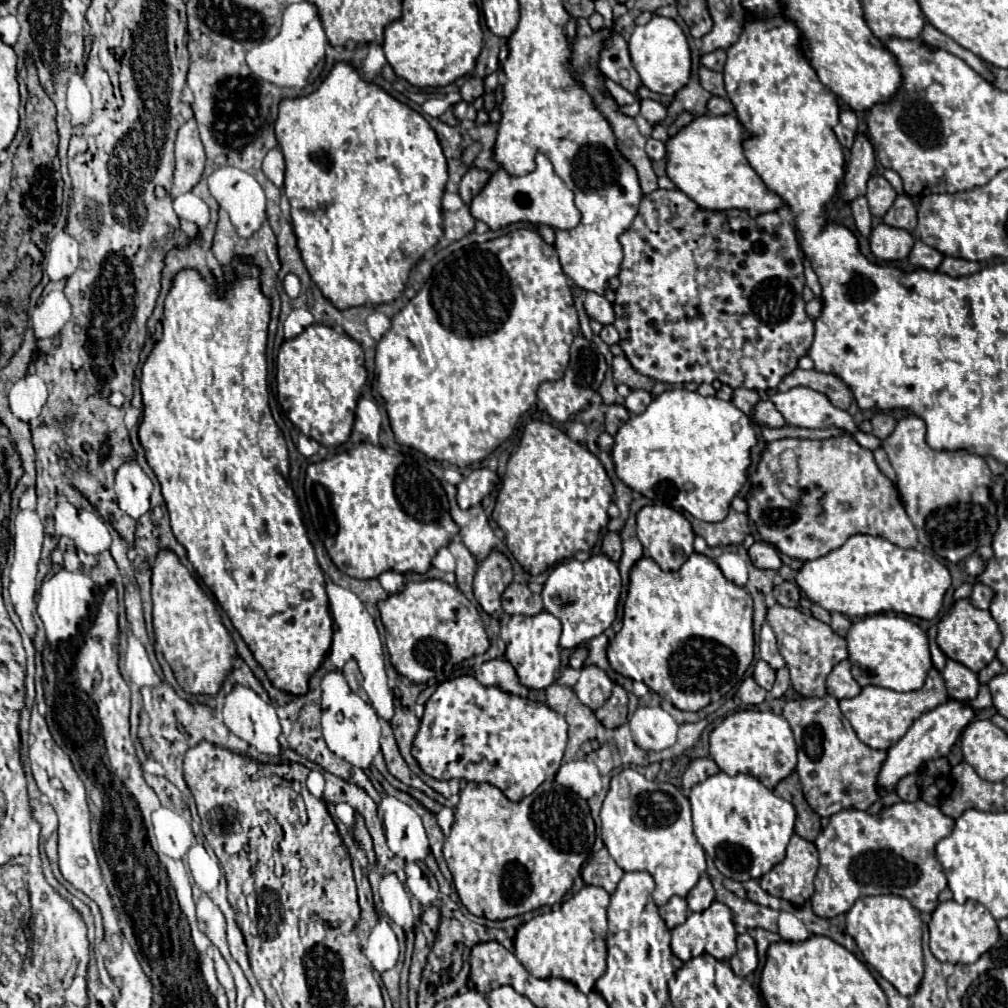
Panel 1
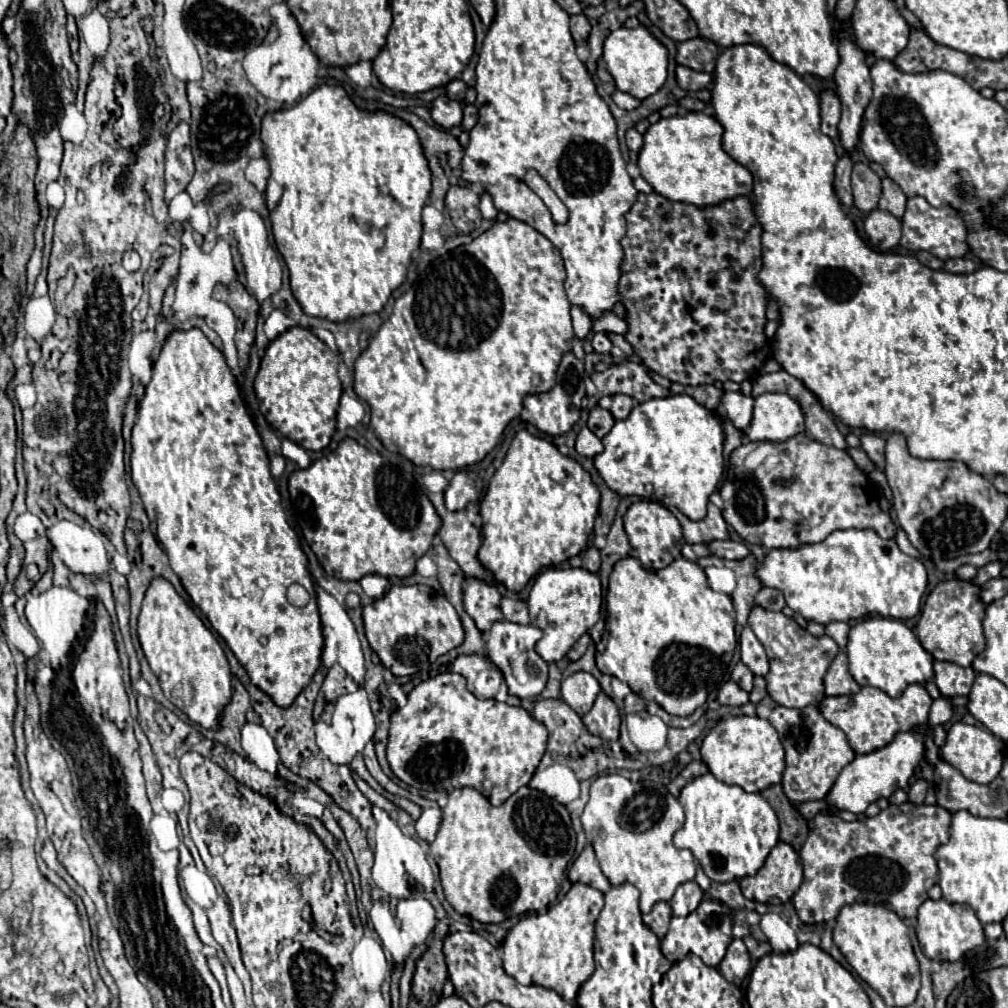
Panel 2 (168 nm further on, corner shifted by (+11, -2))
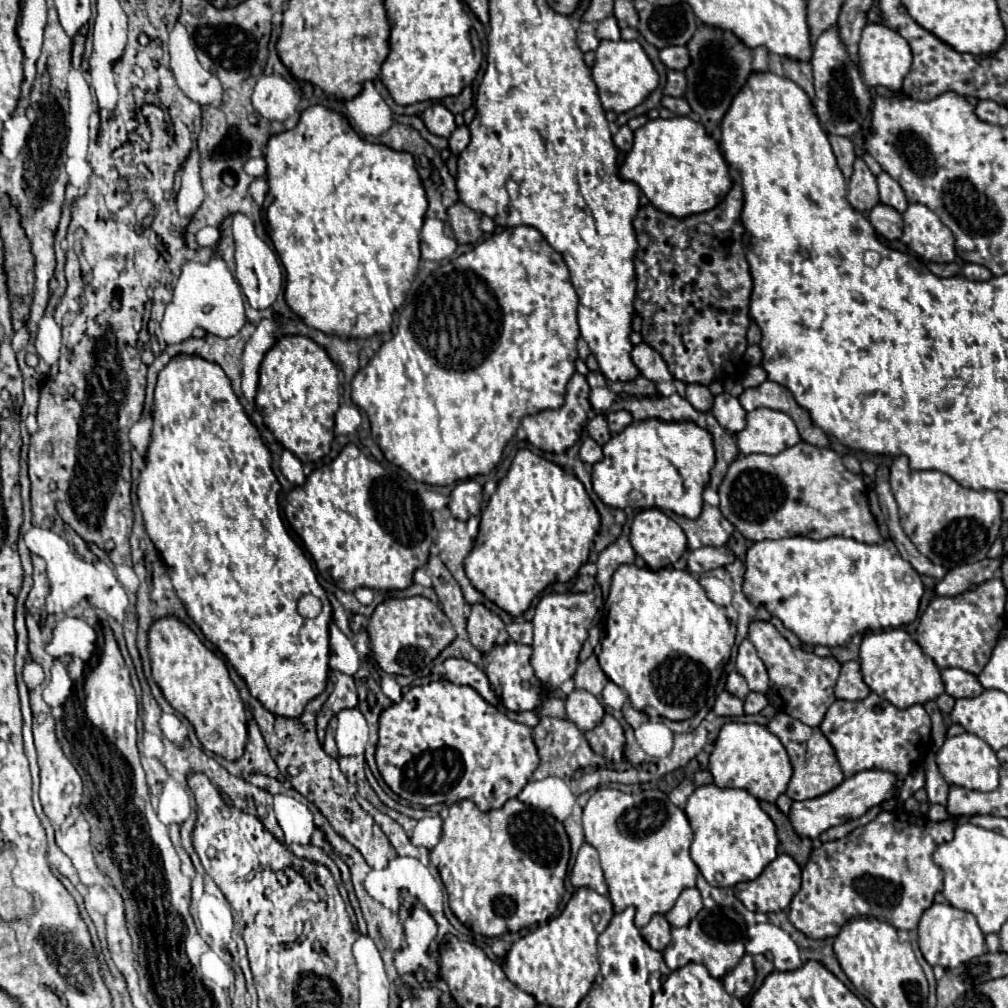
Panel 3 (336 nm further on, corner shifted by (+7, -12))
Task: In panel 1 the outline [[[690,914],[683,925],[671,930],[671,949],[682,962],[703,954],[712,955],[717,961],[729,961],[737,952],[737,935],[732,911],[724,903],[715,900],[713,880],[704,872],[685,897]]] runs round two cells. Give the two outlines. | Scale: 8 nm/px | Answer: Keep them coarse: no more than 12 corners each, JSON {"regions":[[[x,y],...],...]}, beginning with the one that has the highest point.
{"regions":[[[706,872],[685,900],[689,911],[705,911],[715,901],[713,880]],[[715,900],[671,930],[682,962],[737,952],[732,911]]]}

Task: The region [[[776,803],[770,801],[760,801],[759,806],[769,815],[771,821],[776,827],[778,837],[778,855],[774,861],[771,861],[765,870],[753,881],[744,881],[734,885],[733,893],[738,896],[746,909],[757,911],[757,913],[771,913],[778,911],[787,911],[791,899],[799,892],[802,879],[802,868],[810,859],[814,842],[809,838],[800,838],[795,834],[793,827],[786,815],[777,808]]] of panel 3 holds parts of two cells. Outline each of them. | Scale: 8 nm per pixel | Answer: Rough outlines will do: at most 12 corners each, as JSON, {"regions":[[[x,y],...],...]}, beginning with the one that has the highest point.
{"regions":[[[776,803],[759,806],[776,827],[778,854],[795,859],[799,868],[810,859],[814,842],[795,834]],[[778,854],[753,881],[734,885],[746,909],[787,911],[802,868]]]}

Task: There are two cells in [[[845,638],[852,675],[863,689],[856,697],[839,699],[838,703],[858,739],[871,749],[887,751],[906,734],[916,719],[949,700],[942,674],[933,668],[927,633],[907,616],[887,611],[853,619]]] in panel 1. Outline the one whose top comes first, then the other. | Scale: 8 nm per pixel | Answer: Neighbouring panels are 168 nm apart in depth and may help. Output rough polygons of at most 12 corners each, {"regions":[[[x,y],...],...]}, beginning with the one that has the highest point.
{"regions":[[[887,611],[845,638],[863,688],[916,691],[933,668],[927,633]],[[932,668],[924,686],[868,685],[839,699],[858,739],[885,752],[948,700]]]}

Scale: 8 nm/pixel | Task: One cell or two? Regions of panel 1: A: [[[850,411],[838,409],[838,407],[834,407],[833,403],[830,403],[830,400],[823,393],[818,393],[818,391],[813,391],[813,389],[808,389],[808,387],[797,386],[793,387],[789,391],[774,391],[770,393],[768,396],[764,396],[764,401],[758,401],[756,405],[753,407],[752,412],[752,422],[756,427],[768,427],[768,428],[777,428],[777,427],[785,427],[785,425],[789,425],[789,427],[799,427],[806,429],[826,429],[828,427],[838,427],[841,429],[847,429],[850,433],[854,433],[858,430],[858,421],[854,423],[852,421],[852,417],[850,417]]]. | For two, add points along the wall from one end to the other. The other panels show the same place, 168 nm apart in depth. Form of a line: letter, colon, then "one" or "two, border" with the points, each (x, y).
A: two, border (768, 396), (776, 410), (785, 424)

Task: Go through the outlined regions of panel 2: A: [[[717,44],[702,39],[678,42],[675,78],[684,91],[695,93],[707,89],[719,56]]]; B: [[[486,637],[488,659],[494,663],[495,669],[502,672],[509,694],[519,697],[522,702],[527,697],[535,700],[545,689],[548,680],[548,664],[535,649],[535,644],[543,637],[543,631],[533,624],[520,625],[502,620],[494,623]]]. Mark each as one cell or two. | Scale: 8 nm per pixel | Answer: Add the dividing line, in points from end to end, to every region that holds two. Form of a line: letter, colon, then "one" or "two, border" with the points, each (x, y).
A: two, border (678, 65), (682, 64), (711, 74)
B: one

